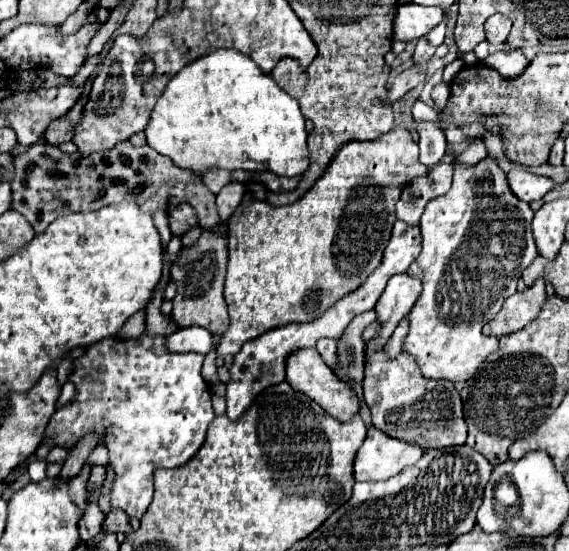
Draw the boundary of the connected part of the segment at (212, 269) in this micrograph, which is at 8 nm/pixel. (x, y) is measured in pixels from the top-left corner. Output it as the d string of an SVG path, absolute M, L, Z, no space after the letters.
M202 230L200 238L192 246L184 246L174 264L172 264L172 282L176 284L176 296L172 300L172 320L176 328L188 328L188 326L202 326L212 336L222 336L228 330L228 308L222 298L224 288L224 276L226 276L226 262L228 262L228 250L226 250L226 236L214 232L214 230Z

